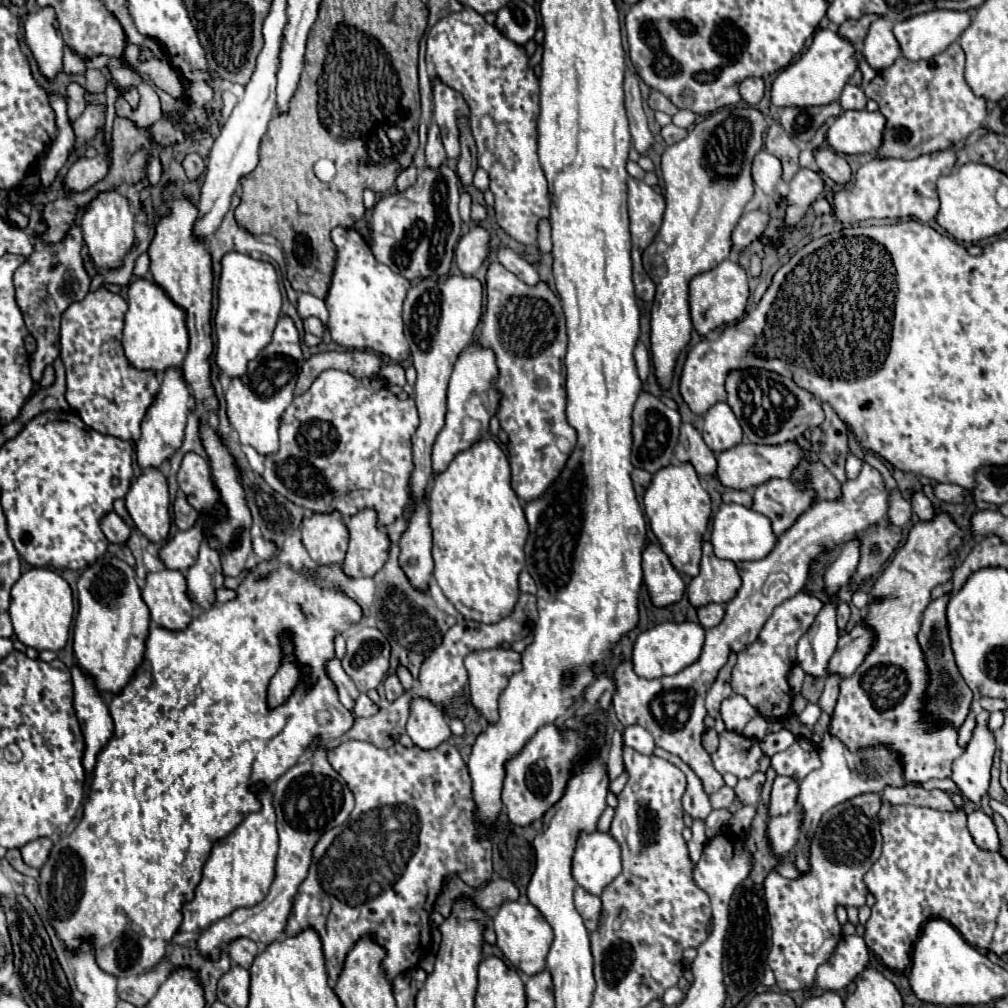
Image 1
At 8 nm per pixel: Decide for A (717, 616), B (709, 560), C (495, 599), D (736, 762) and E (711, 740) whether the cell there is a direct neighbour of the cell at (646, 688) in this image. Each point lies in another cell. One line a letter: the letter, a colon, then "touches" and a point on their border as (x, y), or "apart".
A: touches (720, 621)
B: touches (740, 585)
C: apart
D: touches (714, 765)
E: touches (702, 743)

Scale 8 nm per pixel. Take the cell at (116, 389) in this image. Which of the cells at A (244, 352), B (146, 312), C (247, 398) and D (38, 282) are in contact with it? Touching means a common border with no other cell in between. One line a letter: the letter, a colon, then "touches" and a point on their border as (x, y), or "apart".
A: apart
B: touches (123, 350)
C: apart
D: touches (60, 319)

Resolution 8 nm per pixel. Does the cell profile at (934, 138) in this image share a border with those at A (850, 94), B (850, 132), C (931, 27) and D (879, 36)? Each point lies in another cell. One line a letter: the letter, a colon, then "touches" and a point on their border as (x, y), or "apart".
A: touches (864, 93)
B: touches (882, 130)
C: touches (931, 56)
D: touches (888, 66)

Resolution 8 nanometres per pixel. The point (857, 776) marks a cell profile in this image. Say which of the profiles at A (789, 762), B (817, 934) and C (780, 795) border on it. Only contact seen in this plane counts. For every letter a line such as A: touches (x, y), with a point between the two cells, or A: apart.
A: touches (817, 768)
B: touches (821, 818)
C: touches (797, 794)

